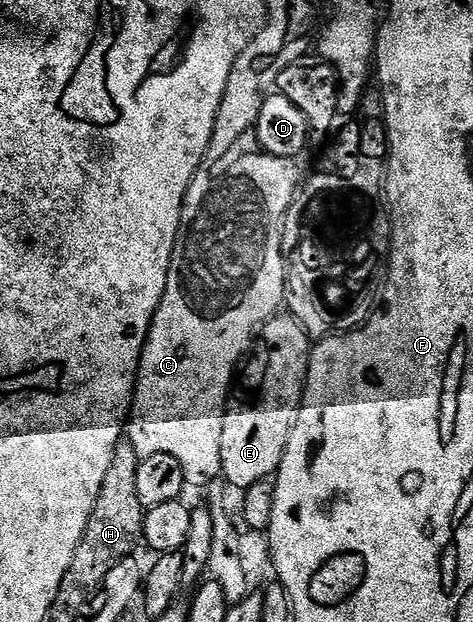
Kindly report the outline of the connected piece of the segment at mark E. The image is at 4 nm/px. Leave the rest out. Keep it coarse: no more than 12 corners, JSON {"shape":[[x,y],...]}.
{"shape":[[271,317],[226,403],[222,477],[277,474],[306,392],[312,338]]}

